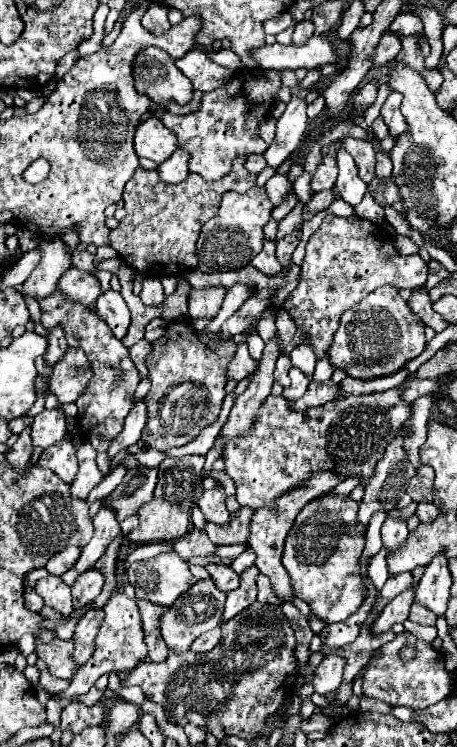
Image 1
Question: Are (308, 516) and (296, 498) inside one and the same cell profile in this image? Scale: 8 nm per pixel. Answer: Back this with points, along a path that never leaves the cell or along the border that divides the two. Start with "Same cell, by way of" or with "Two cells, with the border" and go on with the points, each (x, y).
Two cells, with the border (294, 595), (288, 573), (281, 563), (281, 553), (284, 551), (285, 537), (288, 535), (289, 529), (292, 528), (297, 513), (310, 500), (328, 493)

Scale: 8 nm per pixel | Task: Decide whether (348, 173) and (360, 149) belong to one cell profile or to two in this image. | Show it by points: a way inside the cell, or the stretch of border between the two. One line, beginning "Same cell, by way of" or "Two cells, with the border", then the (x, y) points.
Two cells, with the border (343, 149), (346, 149), (352, 155), (352, 158), (356, 163), (360, 178), (362, 178), (362, 180), (364, 180), (364, 182), (366, 182), (367, 185)

